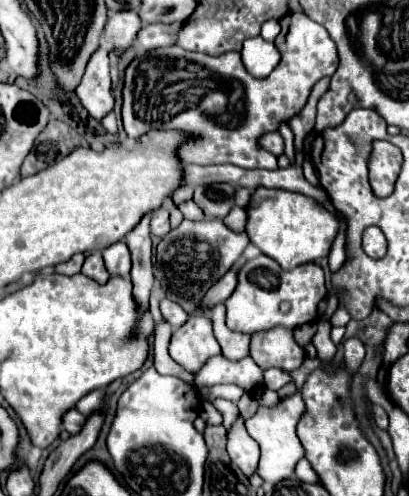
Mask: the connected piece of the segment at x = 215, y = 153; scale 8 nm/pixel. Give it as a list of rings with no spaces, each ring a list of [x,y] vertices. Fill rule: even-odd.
[[[302,11],[288,13],[282,17],[280,26],[281,31],[274,43],[281,53],[281,60],[272,73],[263,79],[252,77],[244,69],[240,53],[236,53],[236,51],[212,57],[212,61],[208,59],[210,55],[206,55],[206,53],[190,53],[190,51],[184,51],[182,47],[156,49],[156,51],[138,55],[126,69],[124,91],[122,91],[124,93],[122,123],[124,123],[128,137],[138,139],[140,135],[144,135],[150,129],[180,129],[180,131],[188,131],[190,135],[198,135],[196,141],[184,143],[178,149],[178,155],[184,163],[198,163],[198,165],[234,163],[234,165],[246,167],[246,169],[278,169],[276,155],[272,155],[258,143],[260,137],[264,133],[278,131],[278,127],[282,123],[286,123],[294,115],[298,115],[302,111],[302,107],[306,105],[306,99],[308,99],[314,83],[326,75],[332,75],[338,67],[336,43],[330,39],[330,35],[318,23],[310,21]]]

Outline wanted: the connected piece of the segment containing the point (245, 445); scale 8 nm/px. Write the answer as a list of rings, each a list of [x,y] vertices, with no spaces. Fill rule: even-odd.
[[[238,417],[234,427],[228,431],[228,455],[230,455],[232,463],[238,465],[240,471],[246,477],[256,473],[256,467],[258,467],[258,445],[246,433],[242,417]]]

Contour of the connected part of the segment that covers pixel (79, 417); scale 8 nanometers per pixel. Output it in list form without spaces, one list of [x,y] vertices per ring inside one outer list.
[[[70,409],[70,411],[64,415],[64,419],[62,419],[62,425],[64,425],[64,429],[66,429],[70,435],[80,433],[80,429],[82,429],[84,423],[86,423],[86,417],[84,417],[80,411],[76,411],[76,409]]]

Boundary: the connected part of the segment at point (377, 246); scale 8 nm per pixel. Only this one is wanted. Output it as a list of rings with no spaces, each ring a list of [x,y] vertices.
[[[366,227],[362,233],[362,249],[368,257],[380,259],[386,255],[386,237],[378,227]]]

